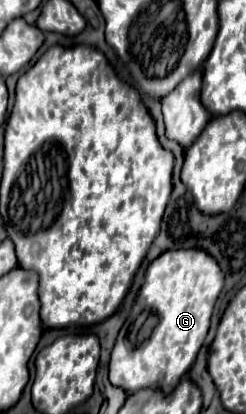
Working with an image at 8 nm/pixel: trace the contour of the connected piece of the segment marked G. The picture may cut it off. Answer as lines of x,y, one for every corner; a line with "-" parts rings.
196,248
162,252
146,270
132,312
116,338
110,358
110,382
126,392
144,386
172,390
196,360
222,286
224,274
208,252

